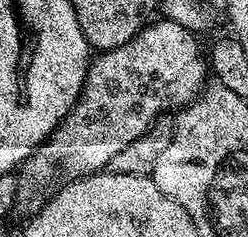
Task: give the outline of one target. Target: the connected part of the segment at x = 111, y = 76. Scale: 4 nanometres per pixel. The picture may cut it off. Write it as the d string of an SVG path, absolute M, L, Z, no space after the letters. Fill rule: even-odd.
M165 19L151 20L143 24L142 30L130 41L116 47L99 52L88 67L86 82L78 101L70 112L74 115L74 141L66 145L66 149L54 149L54 141L47 138L38 146L27 161L22 162L18 178L17 204L26 209L35 208L34 200L42 191L49 187L58 169L63 169L67 178L86 177L90 173L97 173L109 166L110 160L124 147L136 143L150 129L150 126L167 111L177 111L184 105L189 105L196 94L207 84L208 61L204 56L204 49L198 46L199 38L189 33L180 23Z

